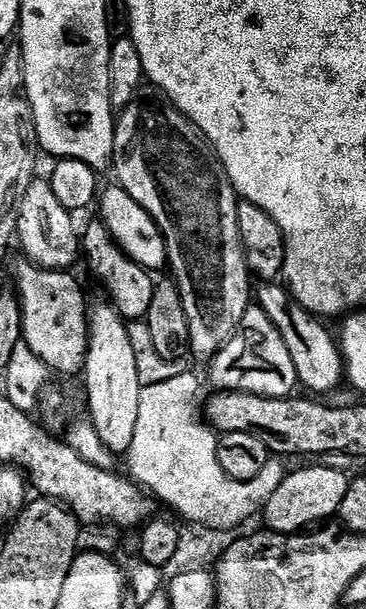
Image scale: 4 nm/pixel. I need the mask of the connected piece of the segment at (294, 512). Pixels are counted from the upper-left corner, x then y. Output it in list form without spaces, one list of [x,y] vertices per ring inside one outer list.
[[[322,466],[322,468],[301,468],[298,472],[290,471],[282,485],[279,486],[279,490],[275,490],[275,494],[271,495],[271,500],[267,502],[263,511],[263,519],[265,518],[266,522],[269,523],[266,525],[272,531],[284,532],[286,534],[297,534],[310,526],[320,525],[317,524],[320,520],[325,520],[328,516],[331,516],[331,518],[337,516],[339,506],[343,502],[343,494],[347,494],[349,481],[350,477],[344,471],[328,466]]]

